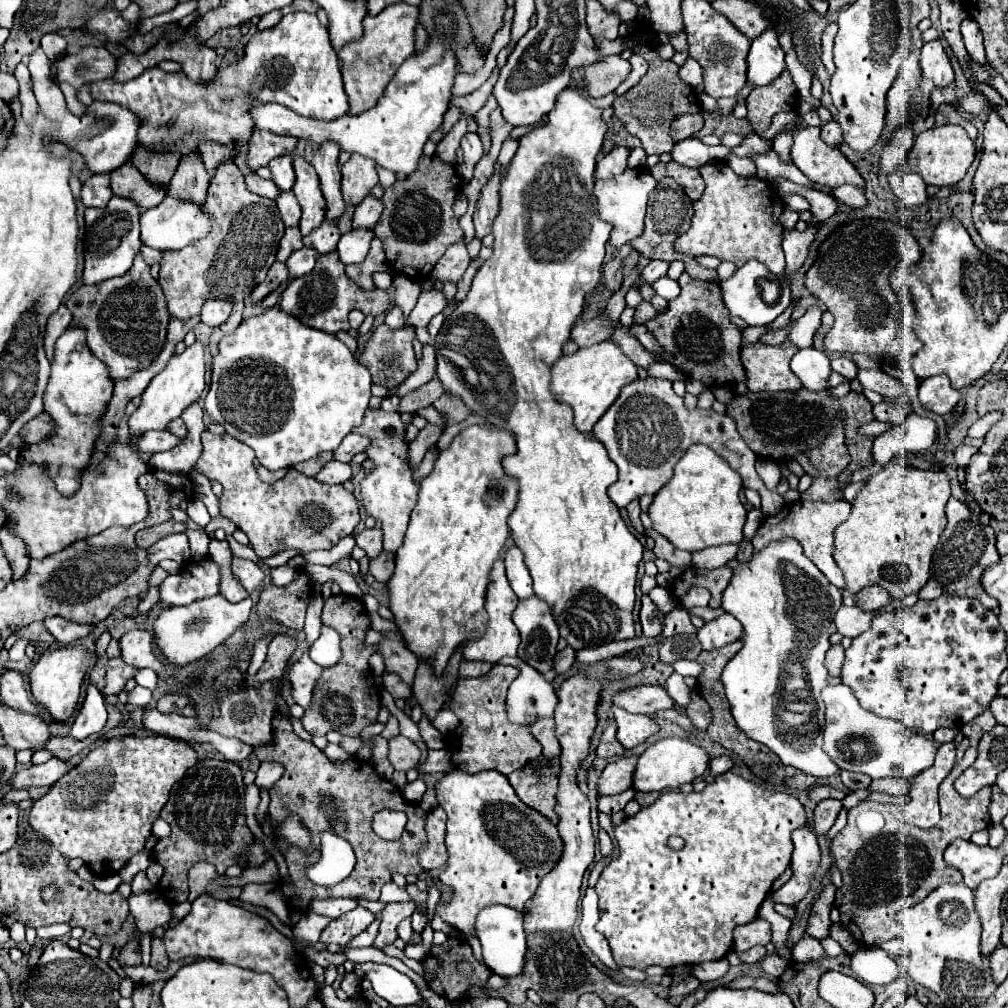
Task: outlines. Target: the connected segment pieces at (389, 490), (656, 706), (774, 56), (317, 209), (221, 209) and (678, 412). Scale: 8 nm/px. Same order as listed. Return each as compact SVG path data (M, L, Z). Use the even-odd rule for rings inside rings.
M367 408L365 422L355 428L357 434L369 436L369 448L365 448L367 460L373 462L373 470L361 480L361 498L367 516L377 520L377 526L383 530L383 550L395 554L403 544L403 534L407 530L409 514L417 502L419 482L413 480L417 466L411 466L407 458L409 442L405 438L405 422L397 414L389 414L381 408Z
M651 684L633 686L633 688L615 692L613 704L619 708L625 708L631 714L645 714L645 716L651 716L657 710L675 706L675 702L669 698L663 686L651 686Z
M765 30L763 36L755 38L747 56L747 80L753 88L769 84L785 70L785 54L777 42L773 30Z
M303 156L293 158L293 168L295 168L295 186L293 194L299 200L299 206L303 208L303 216L299 222L299 230L303 236L307 236L311 230L315 230L323 220L325 220L325 198L321 192L319 176L311 162L307 162Z
M233 160L217 166L203 206L205 212L213 216L211 234L183 250L167 250L161 258L159 284L167 298L169 314L181 320L197 316L205 300L211 298L223 298L229 302L247 300L273 266L285 230L275 200L249 192L243 174Z
M637 378L635 382L627 384L621 390L619 398L595 424L593 436L601 440L601 444L609 452L609 458L619 468L619 480L609 488L609 498L619 508L625 508L629 502L645 494L657 494L671 478L675 464L683 458L691 444L709 444L719 456L729 460L731 468L743 478L743 486L761 492L761 512L765 516L779 512L785 504L783 496L767 490L763 480L757 476L757 456L741 440L733 418L729 418L727 414L717 414L715 410L687 410L683 406L683 398L673 392L669 380Z

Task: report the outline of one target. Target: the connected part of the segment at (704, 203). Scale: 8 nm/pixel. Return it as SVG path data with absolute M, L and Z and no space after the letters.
M723 160L709 162L699 168L705 180L703 196L693 204L695 216L691 228L675 242L675 250L701 256L709 254L719 260L729 260L741 268L747 260L763 262L769 272L781 274L785 270L785 254L781 250L783 226L779 216L783 212L783 200L775 186L753 176L737 176Z

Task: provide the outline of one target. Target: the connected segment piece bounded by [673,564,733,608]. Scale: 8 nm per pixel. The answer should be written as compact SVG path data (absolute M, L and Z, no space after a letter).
M725 564L721 568L713 568L713 570L707 570L707 568L691 568L687 572L683 572L677 582L673 584L673 594L677 598L683 598L685 592L693 586L699 586L699 588L707 588L711 592L711 600L709 600L709 606L711 608L719 608L721 606L721 592L727 588L729 580L733 576L733 570Z

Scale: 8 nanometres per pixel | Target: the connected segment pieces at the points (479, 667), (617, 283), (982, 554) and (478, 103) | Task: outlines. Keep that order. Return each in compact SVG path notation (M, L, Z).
M461 662L459 666L459 678L479 678L481 674L487 674L487 670L491 668L493 664L487 664L487 662Z
M615 256L603 266L603 280L609 290L619 290L623 284L623 258Z
M951 496L947 502L947 526L933 554L929 582L919 590L919 598L931 600L931 598L939 598L941 594L957 594L957 596L977 598L985 608L995 610L997 600L985 594L985 590L979 584L979 578L983 570L989 564L995 564L999 558L1001 556L995 548L995 530L991 526L983 526L979 518L961 500Z
M495 66L495 70L491 72L489 80L487 80L481 88L477 88L475 92L471 92L471 94L467 94L467 96L459 96L459 98L453 96L453 98L451 98L451 104L457 106L459 110L463 110L465 114L477 114L477 112L485 106L491 90L493 90L493 84L497 82L497 76L499 76L499 66Z

